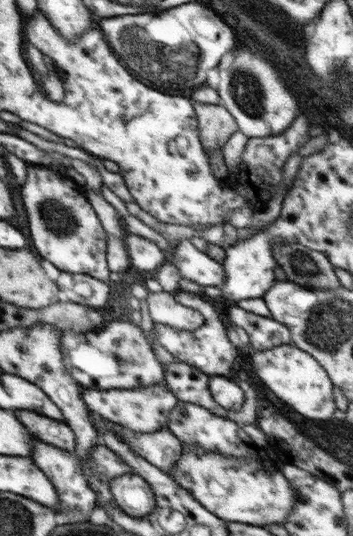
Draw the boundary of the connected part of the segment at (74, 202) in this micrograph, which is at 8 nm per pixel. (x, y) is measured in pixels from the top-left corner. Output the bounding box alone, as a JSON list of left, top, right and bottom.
[21,166,108,282]

